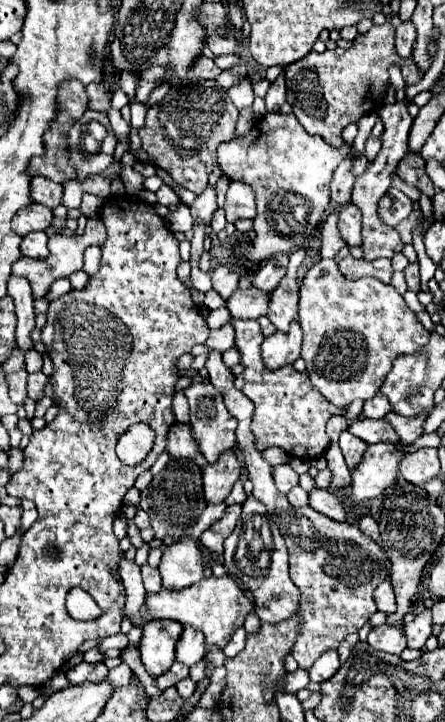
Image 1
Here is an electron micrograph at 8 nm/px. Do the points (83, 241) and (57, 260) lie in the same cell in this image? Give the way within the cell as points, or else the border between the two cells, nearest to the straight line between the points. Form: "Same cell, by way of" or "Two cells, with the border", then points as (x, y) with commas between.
Same cell, by way of (71, 254)

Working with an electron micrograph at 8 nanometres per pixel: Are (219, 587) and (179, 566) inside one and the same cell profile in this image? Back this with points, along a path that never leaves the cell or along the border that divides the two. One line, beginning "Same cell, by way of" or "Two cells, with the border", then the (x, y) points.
Two cells, with the border (162, 589), (184, 590), (185, 588), (188, 588), (189, 586), (192, 586), (193, 584), (200, 582), (204, 577)

